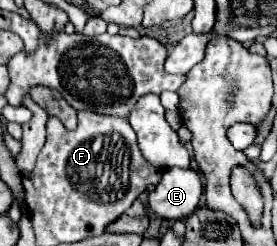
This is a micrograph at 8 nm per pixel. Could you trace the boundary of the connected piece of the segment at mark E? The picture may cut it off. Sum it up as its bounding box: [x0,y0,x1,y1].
[148,169,202,221]

